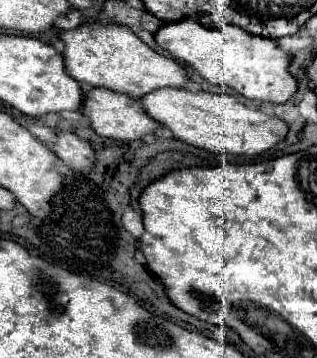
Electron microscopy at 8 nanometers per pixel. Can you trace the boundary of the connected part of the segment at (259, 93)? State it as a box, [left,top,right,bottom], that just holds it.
[156,18,298,104]

